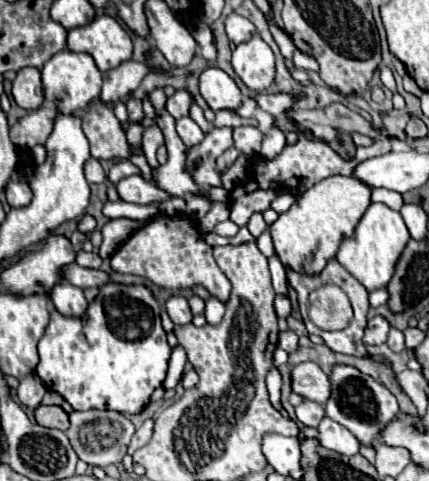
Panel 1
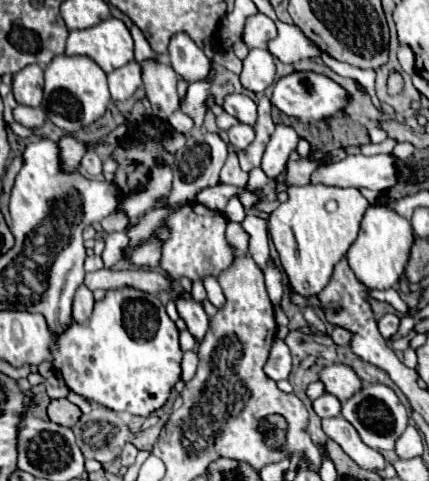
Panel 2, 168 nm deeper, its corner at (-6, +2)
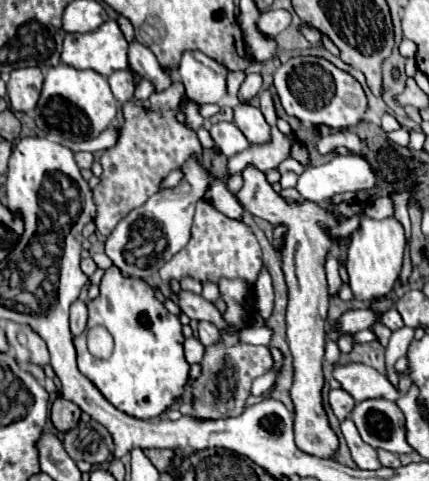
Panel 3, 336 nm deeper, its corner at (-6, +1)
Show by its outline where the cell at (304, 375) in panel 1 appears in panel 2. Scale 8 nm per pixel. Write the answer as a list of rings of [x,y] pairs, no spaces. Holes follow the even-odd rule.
[[[342,364],[324,368],[324,372],[320,372],[320,382],[326,386],[326,392],[336,396],[340,402],[346,402],[362,386],[362,380],[356,376],[356,372]]]

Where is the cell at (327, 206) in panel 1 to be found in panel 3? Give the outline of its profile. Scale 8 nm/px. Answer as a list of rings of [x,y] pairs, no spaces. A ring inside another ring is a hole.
[[[248,165],[242,171],[242,179],[244,179],[244,187],[238,193],[240,203],[256,217],[262,217],[266,221],[270,221],[272,225],[278,223],[286,223],[288,225],[288,233],[286,233],[286,243],[282,247],[282,269],[286,275],[286,283],[288,283],[288,311],[286,311],[286,323],[288,323],[288,345],[290,345],[290,353],[294,359],[294,383],[290,389],[290,397],[294,401],[294,437],[296,437],[296,445],[300,451],[322,457],[322,459],[334,459],[338,453],[338,437],[332,431],[326,411],[322,407],[322,387],[324,387],[324,375],[322,375],[322,361],[324,361],[324,345],[326,345],[326,311],[328,311],[328,285],[326,285],[326,273],[324,273],[324,259],[326,253],[332,249],[334,241],[326,235],[326,227],[336,225],[340,219],[344,217],[352,217],[356,213],[362,211],[360,205],[356,203],[340,203],[340,205],[328,205],[328,207],[320,207],[312,201],[304,201],[302,205],[298,203],[286,203],[274,189],[272,185],[266,181],[264,173],[252,165]]]

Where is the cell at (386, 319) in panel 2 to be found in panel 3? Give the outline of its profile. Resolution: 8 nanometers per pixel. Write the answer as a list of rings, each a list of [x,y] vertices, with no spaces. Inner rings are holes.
[[[392,307],[392,309],[388,309],[382,317],[380,317],[380,321],[388,327],[388,329],[400,329],[400,327],[404,327],[404,323],[402,323],[402,317],[400,317],[400,313]]]

